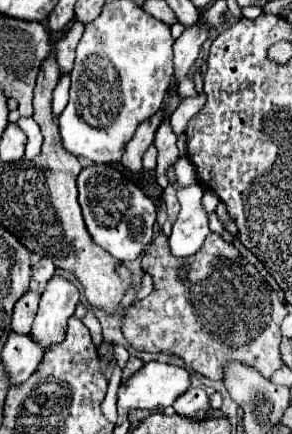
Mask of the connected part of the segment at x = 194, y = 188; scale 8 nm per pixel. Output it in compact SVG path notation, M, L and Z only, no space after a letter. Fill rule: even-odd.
M191 185L187 189L177 189L177 199L181 203L181 211L177 221L173 223L173 231L169 237L171 253L179 257L189 257L197 253L211 233L209 229L209 213L201 205L203 191L199 185Z

